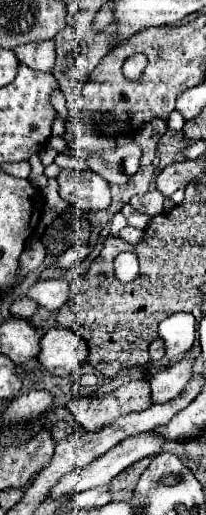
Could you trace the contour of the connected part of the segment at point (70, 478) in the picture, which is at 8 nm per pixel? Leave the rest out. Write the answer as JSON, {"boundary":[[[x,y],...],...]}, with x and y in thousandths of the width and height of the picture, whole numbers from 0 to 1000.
{"boundary":[[[689,839],[689,843],[660,843],[660,847],[631,847],[612,854],[592,854],[583,862],[563,862],[553,870],[534,870],[515,882],[476,885],[466,893],[447,893],[427,905],[398,905],[398,909],[359,909],[350,917],[330,917],[320,924],[291,928],[291,936],[272,940],[262,955],[243,955],[243,967],[291,967],[311,959],[359,959],[359,955],[408,955],[408,951],[437,951],[437,948],[466,948],[466,944],[505,944],[505,940],[534,940],[534,932],[553,924],[573,924],[602,909],[621,909],[631,901],[709,889],[709,885],[757,885],[786,870],[786,862],[806,858],[806,850],[767,839]]]}

